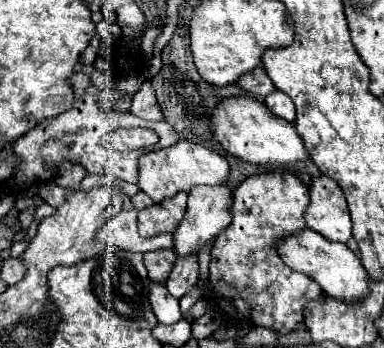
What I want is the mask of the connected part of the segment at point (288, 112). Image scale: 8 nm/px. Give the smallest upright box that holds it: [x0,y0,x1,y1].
[266,91,296,123]

